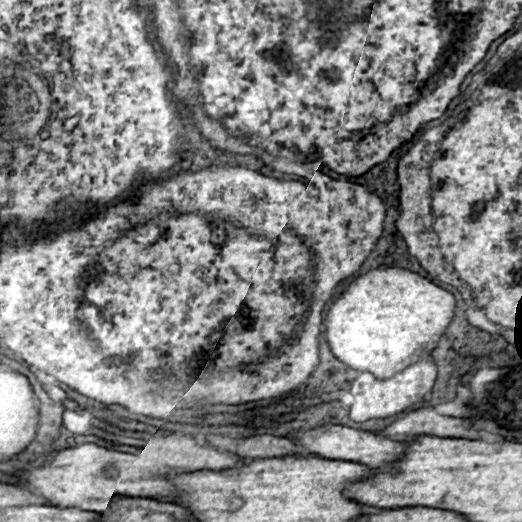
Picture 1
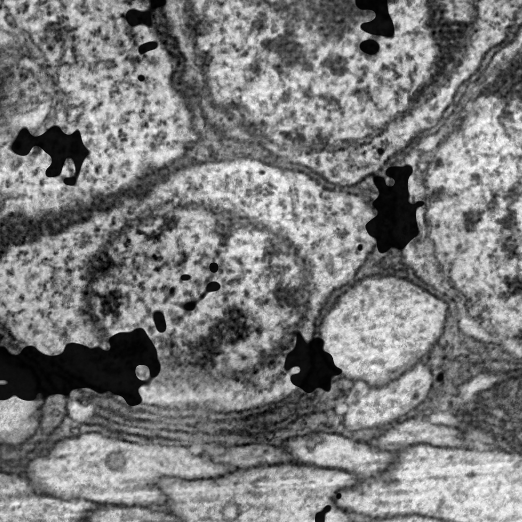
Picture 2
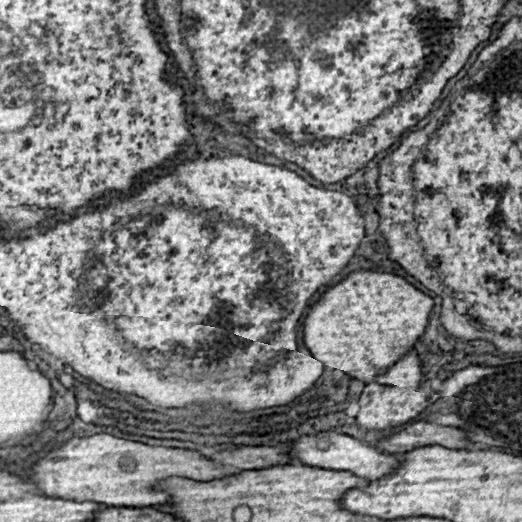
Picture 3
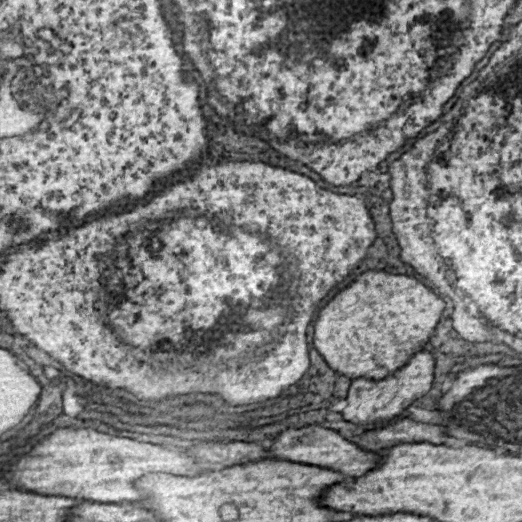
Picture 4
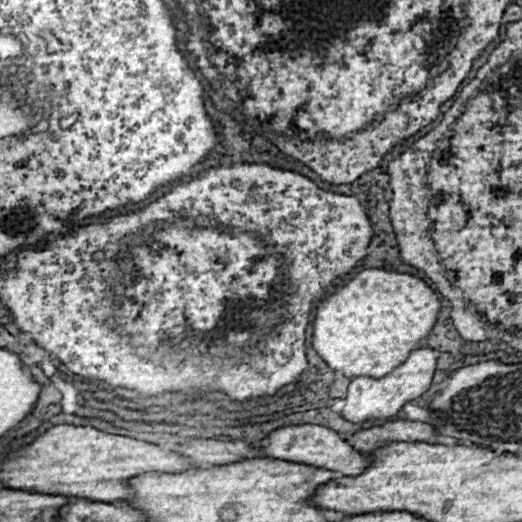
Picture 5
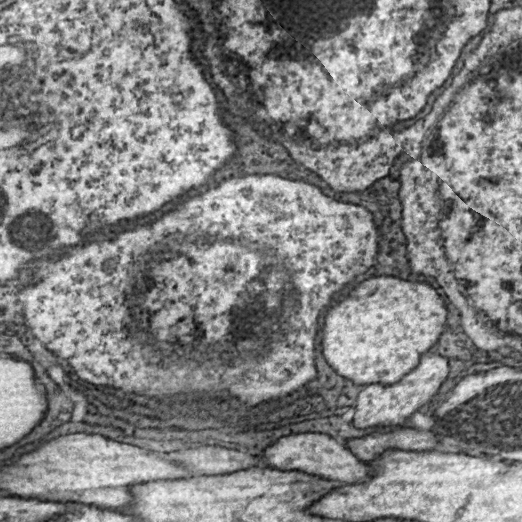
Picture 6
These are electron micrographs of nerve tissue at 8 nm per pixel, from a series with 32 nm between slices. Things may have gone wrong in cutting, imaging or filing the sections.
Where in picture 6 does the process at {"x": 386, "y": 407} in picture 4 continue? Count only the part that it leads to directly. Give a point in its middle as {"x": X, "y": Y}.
{"x": 380, "y": 405}

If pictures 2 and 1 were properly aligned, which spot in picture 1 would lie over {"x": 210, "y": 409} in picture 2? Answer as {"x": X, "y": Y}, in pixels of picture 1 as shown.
{"x": 215, "y": 399}

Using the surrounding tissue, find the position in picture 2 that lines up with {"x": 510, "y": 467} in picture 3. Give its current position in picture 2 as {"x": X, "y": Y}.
{"x": 498, "y": 464}

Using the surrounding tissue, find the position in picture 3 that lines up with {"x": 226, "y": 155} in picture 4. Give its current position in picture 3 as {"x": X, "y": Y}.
{"x": 214, "y": 152}

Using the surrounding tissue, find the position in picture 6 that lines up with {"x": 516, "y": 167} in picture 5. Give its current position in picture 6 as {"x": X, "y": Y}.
{"x": 505, "y": 158}

